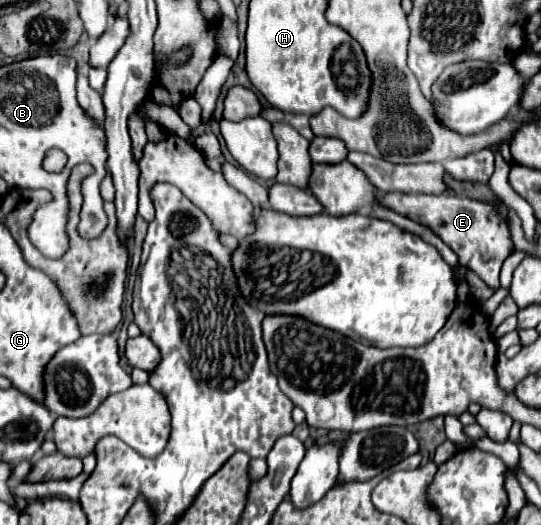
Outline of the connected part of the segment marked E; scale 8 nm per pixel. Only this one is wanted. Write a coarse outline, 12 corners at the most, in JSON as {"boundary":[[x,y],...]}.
{"boundary":[[386,193],[376,201],[430,227],[490,289],[514,251],[490,203]]}

